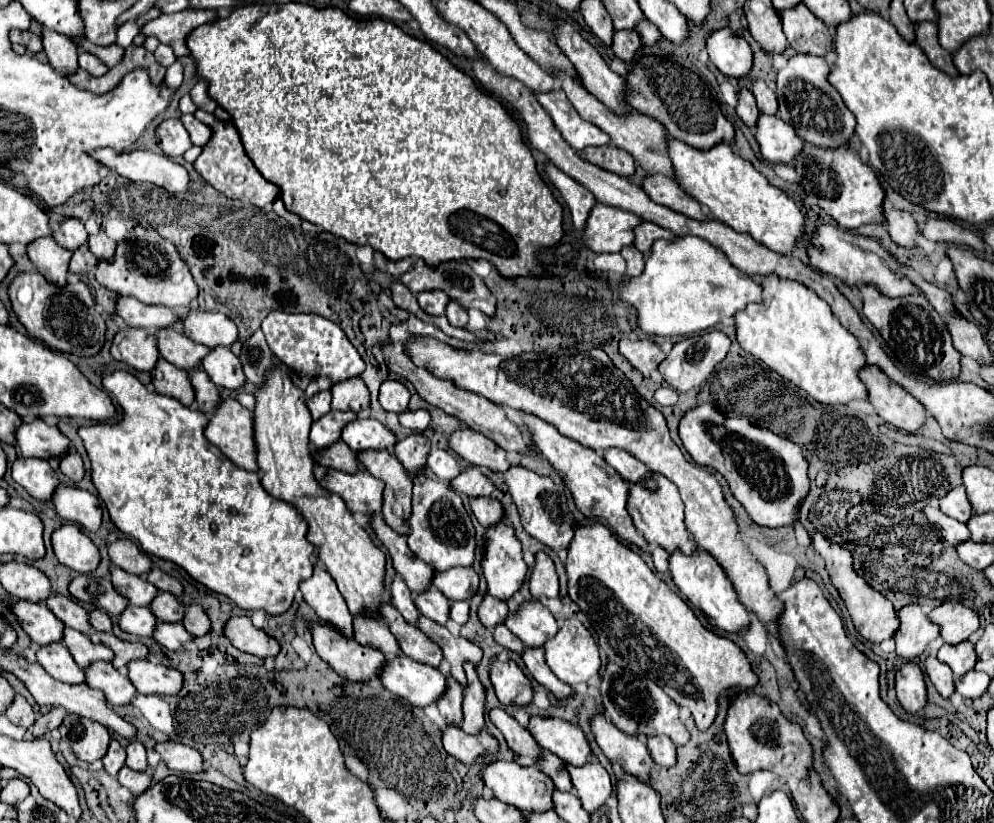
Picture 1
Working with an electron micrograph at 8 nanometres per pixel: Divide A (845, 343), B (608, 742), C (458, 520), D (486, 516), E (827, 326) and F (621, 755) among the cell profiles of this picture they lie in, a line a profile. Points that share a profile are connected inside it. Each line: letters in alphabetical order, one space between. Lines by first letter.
A E
B F
C
D

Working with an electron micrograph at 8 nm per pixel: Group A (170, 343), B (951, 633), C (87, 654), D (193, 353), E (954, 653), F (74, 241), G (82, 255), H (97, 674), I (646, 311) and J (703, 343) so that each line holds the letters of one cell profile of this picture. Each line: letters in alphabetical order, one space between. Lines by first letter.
A D
B
C
E
F
G
H
I
J

